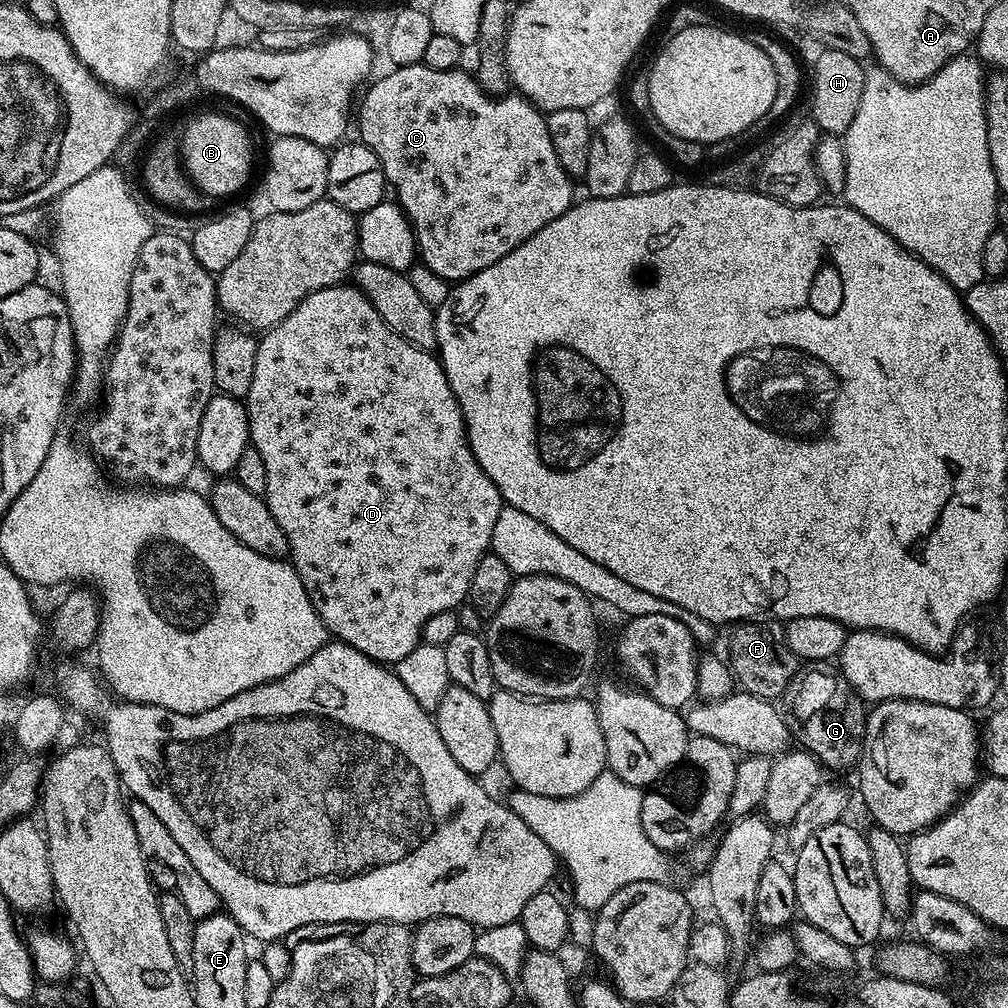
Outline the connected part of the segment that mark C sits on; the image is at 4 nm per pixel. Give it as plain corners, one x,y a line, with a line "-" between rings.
421,62
393,67
390,71
392,72
386,73
381,80
373,79
367,85
369,88
368,93
364,96
364,101
361,104
359,101
360,136
358,136
358,140
370,150
374,150
384,171
387,187
391,191
392,188
396,191
395,199
404,209
405,216
408,217
412,229
416,232
419,259
434,274
438,274
439,278
449,282
459,282
478,274
478,270
486,270
486,266
494,266
494,262
498,262
498,258
506,258
506,254
510,254
510,250
522,246
522,242
526,242
531,236
538,234
538,230
542,230
542,226
554,222
554,218
566,214
566,210
572,207
574,203
573,177
569,176
567,170
562,166
562,162
558,162
558,154
554,154
554,142
550,142
550,130
545,113
529,102
527,98
519,94
490,96
480,87
471,71
464,72
465,70
460,68
430,70
430,66

